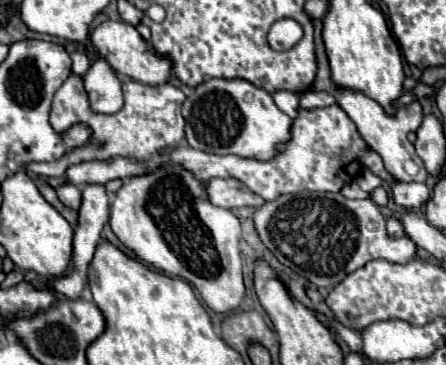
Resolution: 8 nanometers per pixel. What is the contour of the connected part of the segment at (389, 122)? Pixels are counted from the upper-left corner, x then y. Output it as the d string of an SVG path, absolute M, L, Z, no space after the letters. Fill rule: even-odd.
M337 90L333 94L337 98L337 104L355 122L361 138L369 144L371 150L375 150L381 156L385 170L393 178L397 178L399 182L425 182L427 180L425 168L421 166L421 158L417 158L413 144L407 140L407 134L419 128L423 120L423 108L417 100L413 100L407 106L401 106L397 112L397 118L385 118L385 112L381 110L381 106L377 106L371 98L361 98L361 94L337 94Z

